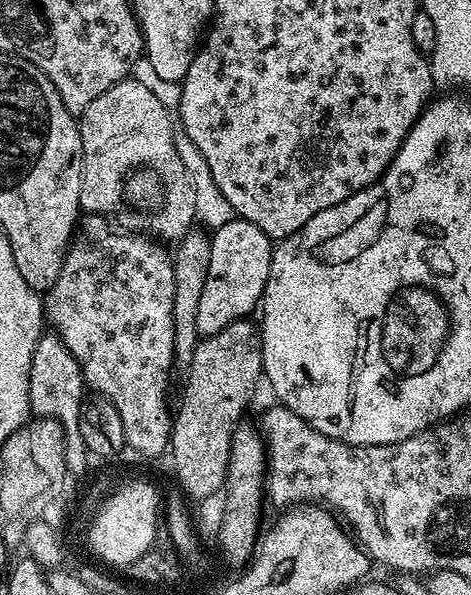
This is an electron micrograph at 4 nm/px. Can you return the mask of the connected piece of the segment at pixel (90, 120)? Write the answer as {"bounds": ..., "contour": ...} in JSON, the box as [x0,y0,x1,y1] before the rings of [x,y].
{"bounds":[78,78,196,242],"contour":[[[133,78],[117,82],[105,90],[101,98],[93,98],[78,121],[83,151],[79,207],[84,213],[104,217],[128,233],[146,234],[159,242],[177,242],[186,232],[192,231],[196,223],[193,186],[177,154],[172,113],[158,100],[157,94],[153,94],[153,90],[141,86],[141,82]]]}

